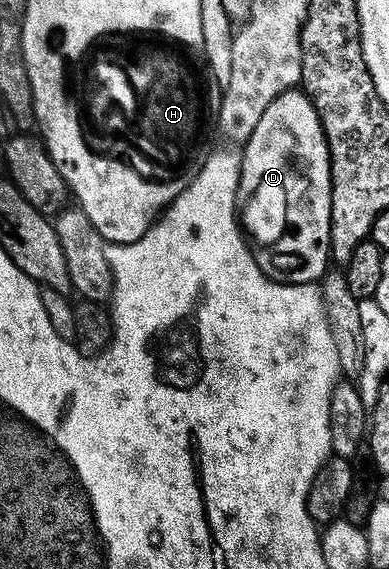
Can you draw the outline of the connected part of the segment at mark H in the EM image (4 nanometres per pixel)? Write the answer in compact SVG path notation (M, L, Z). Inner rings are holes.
M113 32L105 36L101 36L99 40L93 41L88 47L88 51L84 53L79 61L80 73L76 76L76 92L74 88L74 100L77 105L80 105L80 114L83 119L80 129L84 135L84 141L88 143L93 152L108 154L113 151L112 142L116 141L118 147L121 148L118 152L119 159L124 163L129 164L135 172L142 174L147 180L180 180L181 178L190 178L199 171L204 160L209 154L212 140L212 128L217 127L217 113L220 111L220 102L218 99L218 85L212 79L212 73L208 70L208 64L195 51L189 50L184 45L177 42L160 42L164 44L155 44L155 39L146 38L142 32ZM88 118L100 120L98 122L88 122Z

